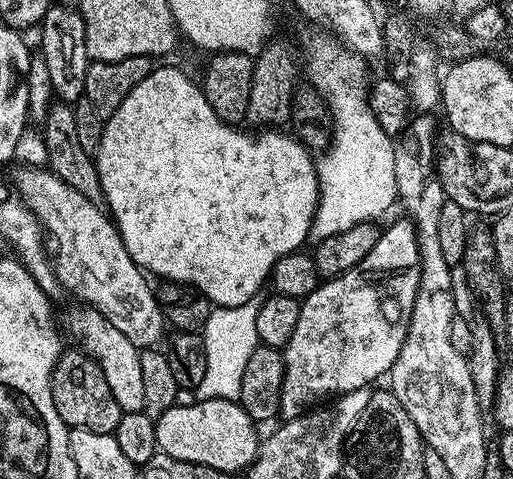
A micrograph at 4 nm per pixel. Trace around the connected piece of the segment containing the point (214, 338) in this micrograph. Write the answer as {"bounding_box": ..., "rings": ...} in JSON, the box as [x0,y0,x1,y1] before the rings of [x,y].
{"bounding_box":[195,297,261,399],"rings":[[[255,297],[246,300],[244,306],[221,306],[213,309],[202,331],[206,344],[206,376],[202,376],[202,384],[195,388],[197,399],[239,399],[244,369],[258,345],[256,317],[260,311],[260,303],[261,299]]]}

